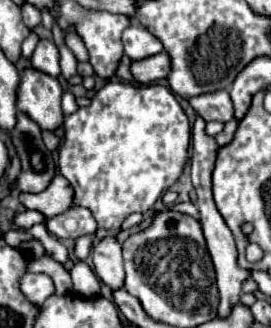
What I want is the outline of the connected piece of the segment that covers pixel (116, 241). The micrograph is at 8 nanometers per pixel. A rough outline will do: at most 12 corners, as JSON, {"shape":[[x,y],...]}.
{"shape":[[129,231],[105,235],[91,251],[95,275],[123,287],[121,247]]}

